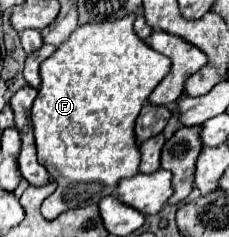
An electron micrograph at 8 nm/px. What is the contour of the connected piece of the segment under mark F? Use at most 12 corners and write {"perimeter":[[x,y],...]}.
{"perimeter":[[135,16],[41,62],[47,220],[139,174],[135,120],[171,60]]}

